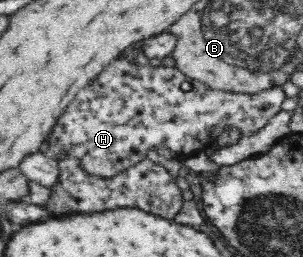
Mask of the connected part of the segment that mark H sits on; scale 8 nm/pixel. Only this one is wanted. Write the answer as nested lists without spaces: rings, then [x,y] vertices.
[[[118,57],[76,94],[76,100],[72,100],[68,108],[64,108],[62,116],[48,133],[43,149],[57,161],[75,158],[81,170],[90,176],[111,179],[142,162],[150,150],[166,148],[184,154],[184,157],[194,157],[194,154],[204,152],[228,128],[234,128],[240,137],[254,136],[276,116],[285,98],[283,87],[240,95],[214,90],[203,82],[190,79],[176,66],[152,66],[152,62],[136,64]]]

